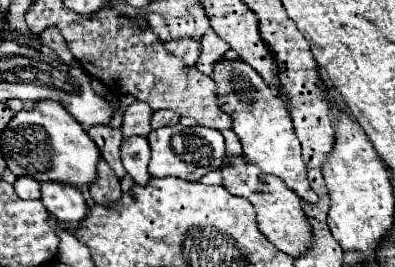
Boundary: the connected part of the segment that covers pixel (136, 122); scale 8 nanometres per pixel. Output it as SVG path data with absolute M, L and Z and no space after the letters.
M135 101L133 105L129 105L123 113L123 125L121 125L123 139L131 139L135 135L147 137L151 133L151 127L149 127L151 113L153 109L143 101Z

